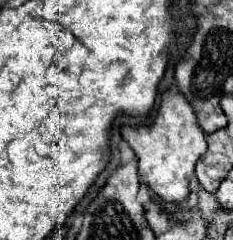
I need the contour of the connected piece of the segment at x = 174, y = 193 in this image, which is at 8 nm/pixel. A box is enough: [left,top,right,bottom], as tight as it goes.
[121,92,207,204]

